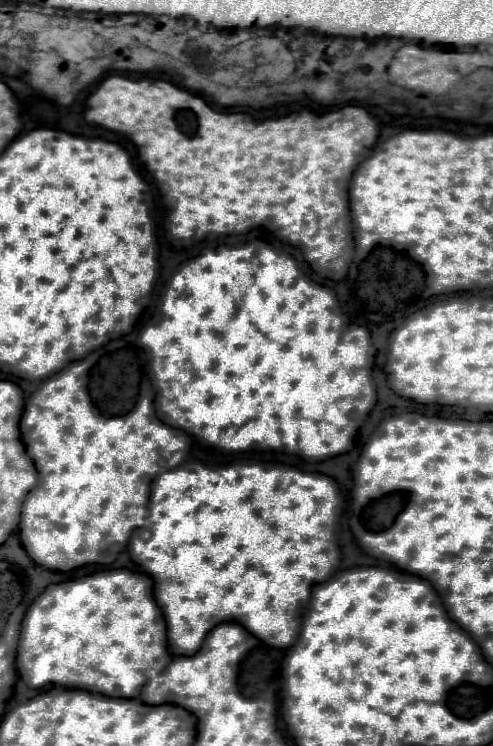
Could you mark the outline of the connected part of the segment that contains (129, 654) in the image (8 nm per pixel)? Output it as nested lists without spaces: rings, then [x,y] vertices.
[[[103,569],[103,571],[97,571],[97,573],[85,575],[81,579],[71,579],[71,581],[65,581],[65,583],[49,585],[31,603],[31,607],[25,613],[25,621],[21,623],[19,649],[17,649],[15,665],[17,665],[21,679],[31,689],[45,689],[49,685],[61,685],[61,687],[67,687],[67,689],[83,689],[83,691],[91,691],[91,693],[95,691],[95,693],[101,693],[105,697],[137,699],[143,683],[147,681],[149,669],[155,665],[155,661],[167,659],[167,657],[169,657],[169,653],[165,649],[165,617],[163,617],[161,609],[157,609],[157,603],[153,601],[153,585],[149,585],[149,577],[145,577],[145,573],[141,573],[141,571],[131,571],[131,569]]]

